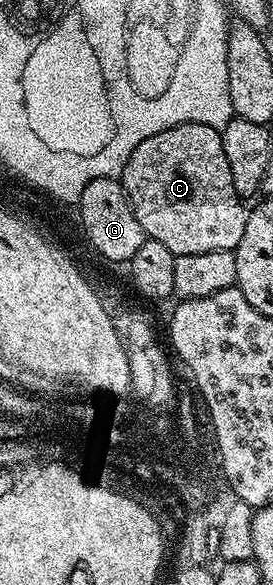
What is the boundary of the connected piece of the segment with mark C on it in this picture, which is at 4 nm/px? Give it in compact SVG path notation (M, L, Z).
M184 123L147 137L131 153L119 182L146 236L167 245L173 255L236 252L243 237L247 207L241 204L243 197L235 193L218 128Z

